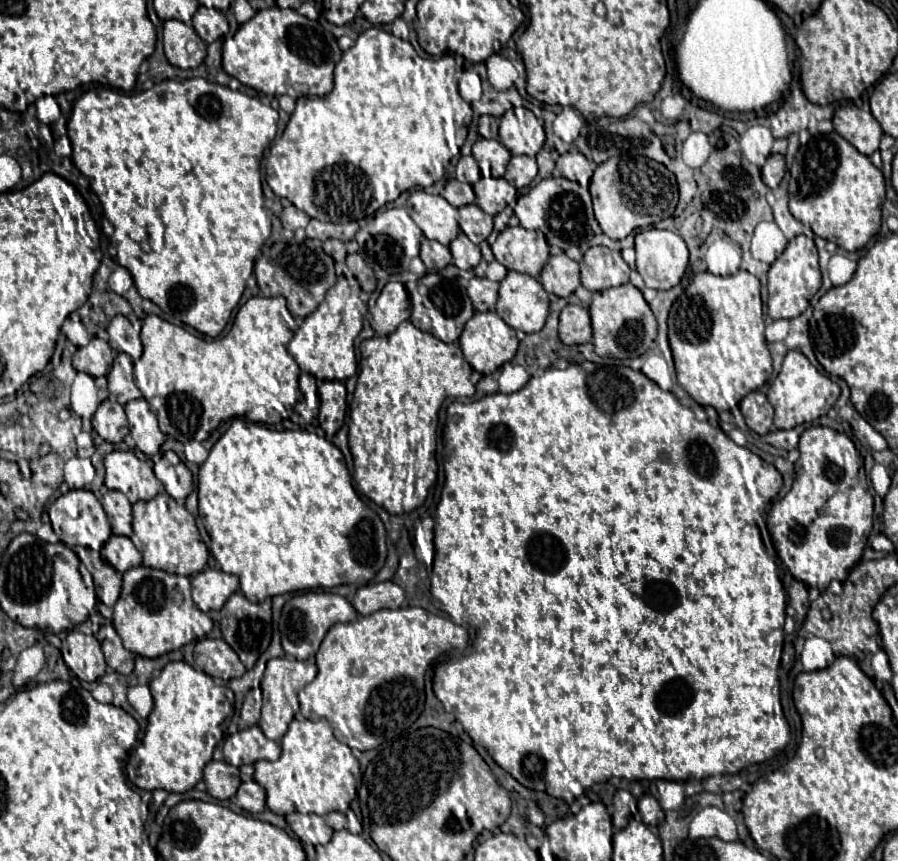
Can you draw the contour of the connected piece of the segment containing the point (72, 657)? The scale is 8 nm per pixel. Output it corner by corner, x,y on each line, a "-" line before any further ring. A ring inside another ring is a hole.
69,631
61,647
67,667
81,681
97,681
107,665
99,641
93,635
83,635
81,631

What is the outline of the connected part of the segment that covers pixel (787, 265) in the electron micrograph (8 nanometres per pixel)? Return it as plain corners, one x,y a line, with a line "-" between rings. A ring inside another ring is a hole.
797,235
789,241
787,249
775,259
769,269
769,301
767,301
767,315
771,319
793,319
801,315
807,307
811,297
821,287
821,271
819,271
819,255
813,239
805,235

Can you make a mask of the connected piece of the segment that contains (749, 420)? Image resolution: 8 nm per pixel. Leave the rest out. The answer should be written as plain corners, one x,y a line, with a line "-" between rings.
751,391
741,403
741,413
745,417
745,423
749,429
753,429
759,435
765,435
771,431
773,425
773,407
767,401
767,397
759,391

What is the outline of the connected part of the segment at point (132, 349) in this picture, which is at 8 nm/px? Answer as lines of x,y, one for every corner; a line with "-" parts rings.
123,315
113,317
109,327
107,327
107,333
109,333
109,345
113,351
127,353
133,359
141,357
143,347
141,347
140,335
135,331
135,327
129,323
129,319
125,319

